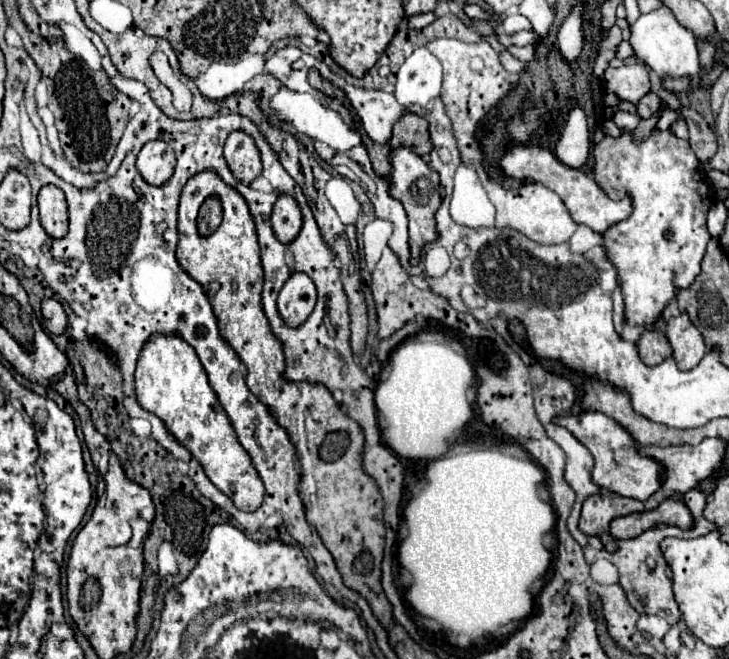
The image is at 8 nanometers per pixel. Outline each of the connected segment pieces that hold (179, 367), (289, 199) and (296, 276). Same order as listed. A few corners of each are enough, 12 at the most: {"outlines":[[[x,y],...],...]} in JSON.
{"outlines":[[[150,335],[136,397],[240,511],[264,483],[182,337]],[[278,195],[272,229],[290,243],[302,227],[302,211],[292,195]],[[292,273],[278,295],[278,311],[298,327],[316,303],[316,285]]]}

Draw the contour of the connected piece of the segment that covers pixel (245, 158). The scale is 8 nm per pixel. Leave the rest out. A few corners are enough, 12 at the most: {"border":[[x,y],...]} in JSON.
{"border":[[244,131],[224,145],[230,171],[252,183],[262,173],[260,151]]}

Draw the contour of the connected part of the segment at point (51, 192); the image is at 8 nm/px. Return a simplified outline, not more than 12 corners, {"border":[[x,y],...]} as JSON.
{"border":[[44,185],[38,211],[44,231],[56,239],[68,233],[64,191]]}

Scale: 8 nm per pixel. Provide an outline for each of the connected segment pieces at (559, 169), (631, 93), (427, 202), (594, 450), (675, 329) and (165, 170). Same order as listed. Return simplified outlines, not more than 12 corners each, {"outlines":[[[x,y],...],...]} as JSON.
{"outlines":[[[540,145],[502,157],[504,173],[562,197],[572,219],[596,233],[632,213],[592,177]],[[642,63],[608,67],[604,83],[620,99],[638,103],[650,93]],[[412,147],[392,151],[390,195],[410,219],[410,263],[438,239],[440,177]],[[598,411],[556,417],[592,455],[596,485],[646,501],[662,467]],[[684,311],[668,321],[666,335],[682,371],[708,351]],[[148,141],[136,167],[160,187],[172,177],[176,155],[168,143]]]}

